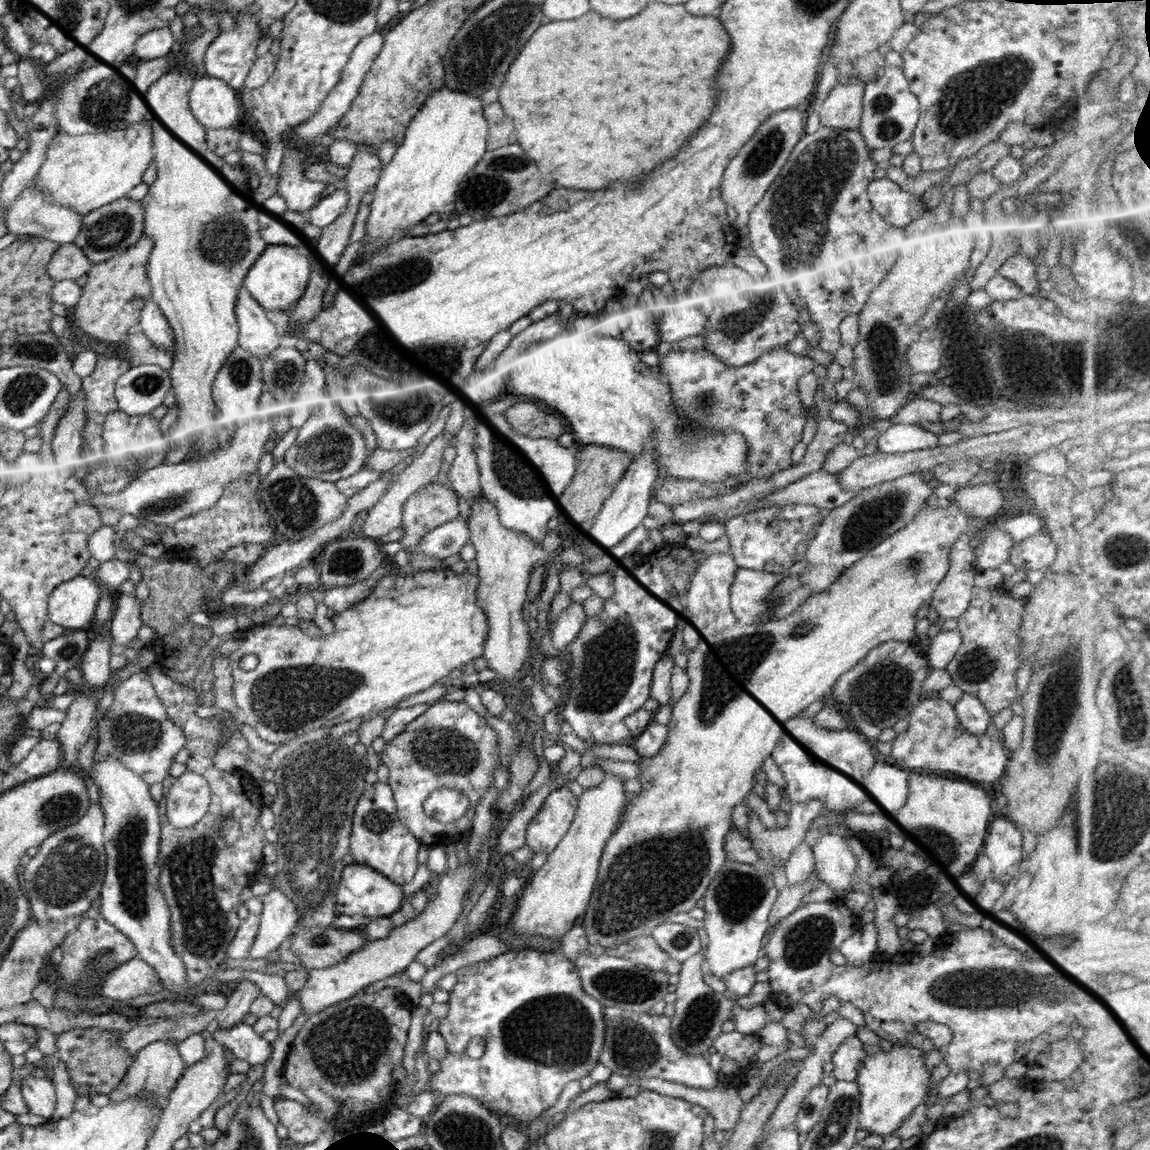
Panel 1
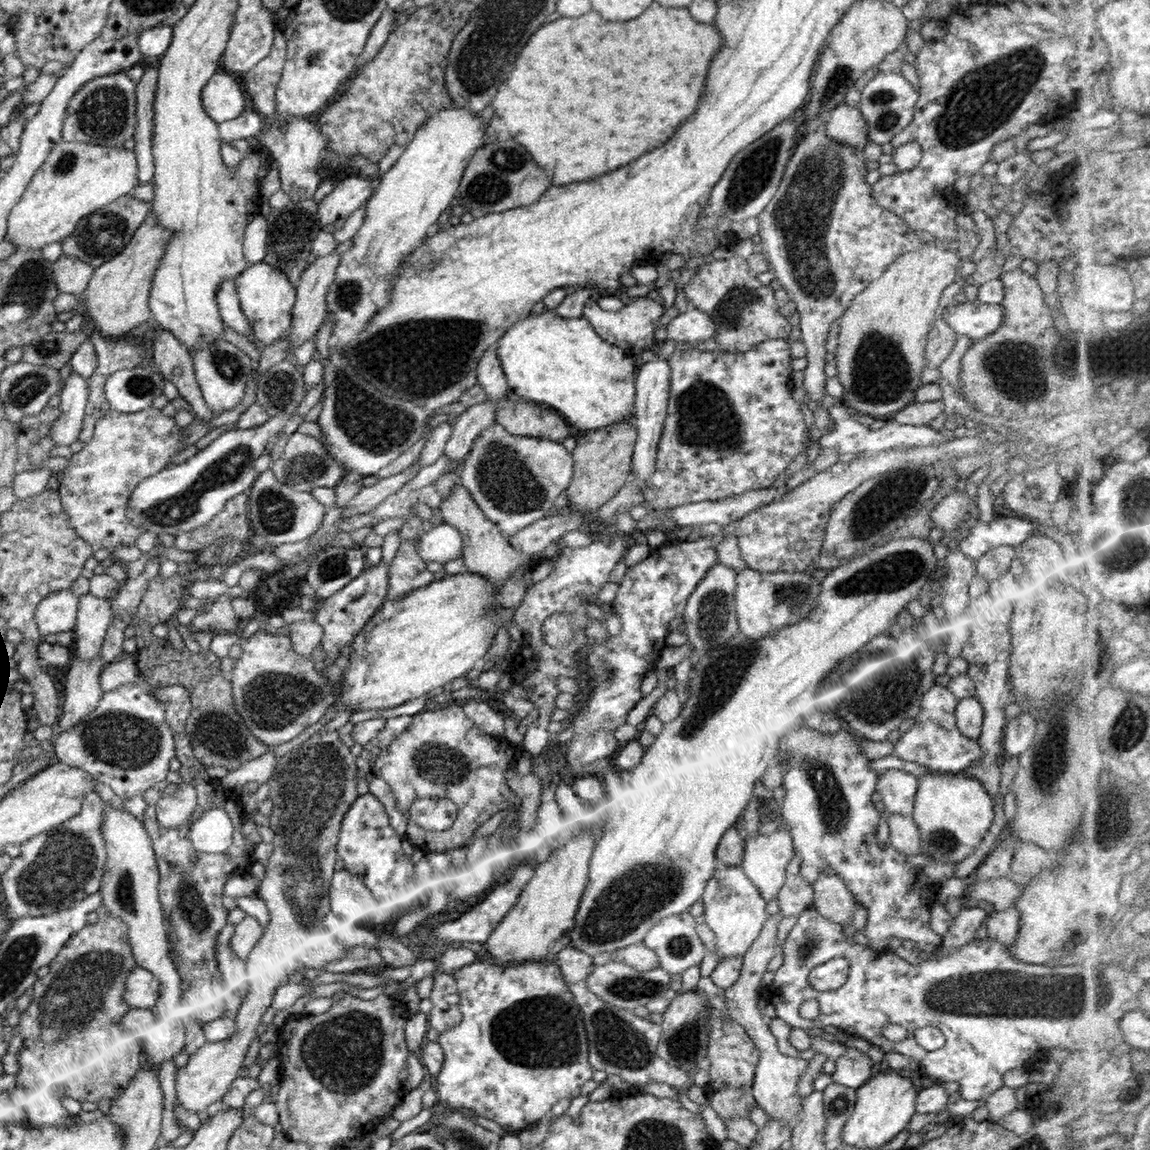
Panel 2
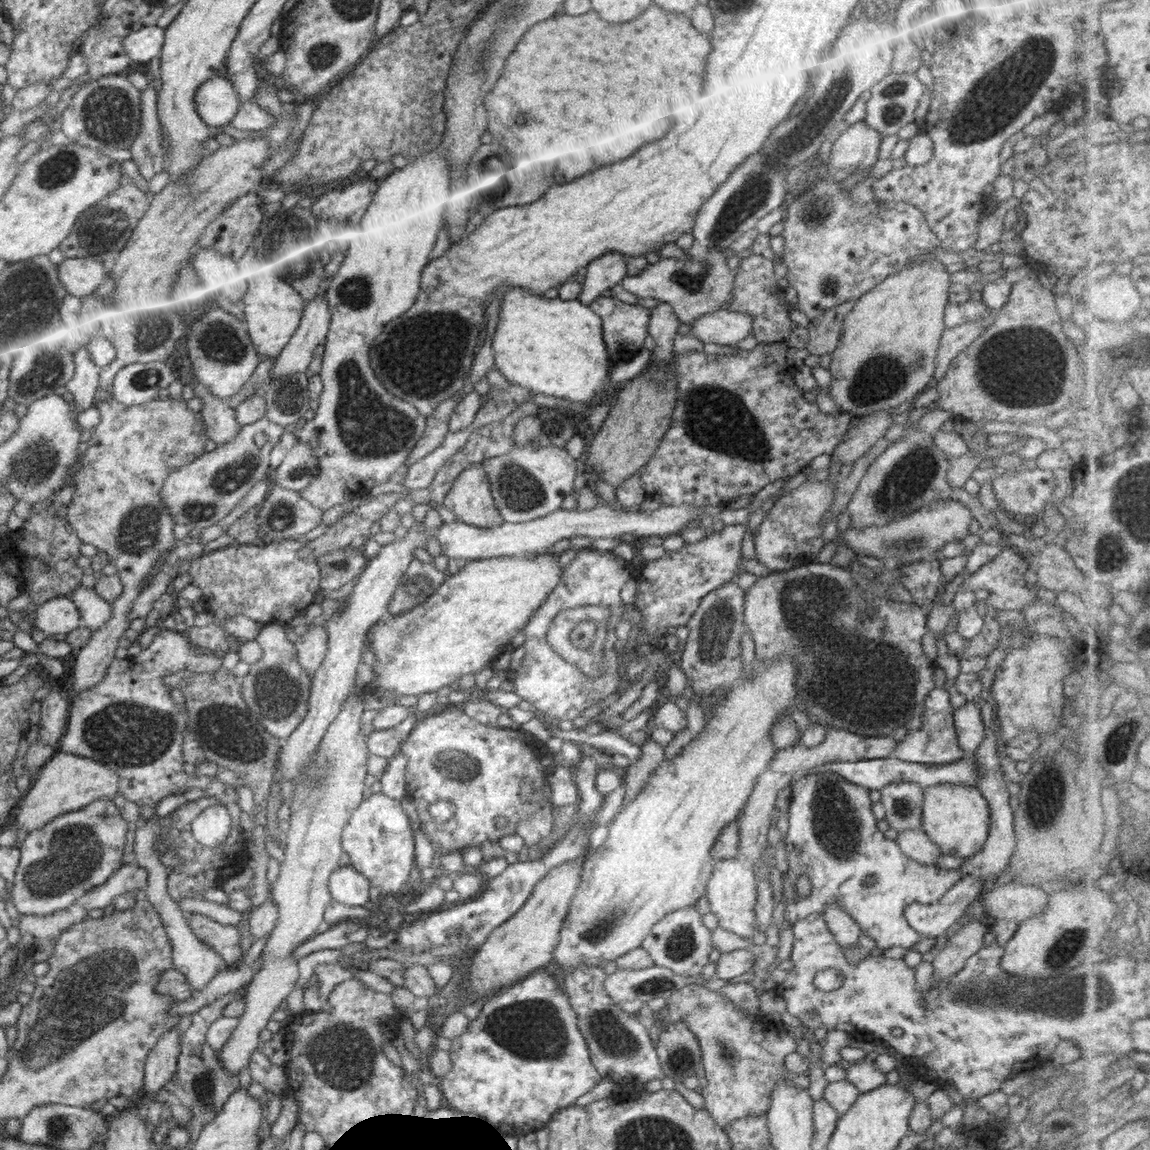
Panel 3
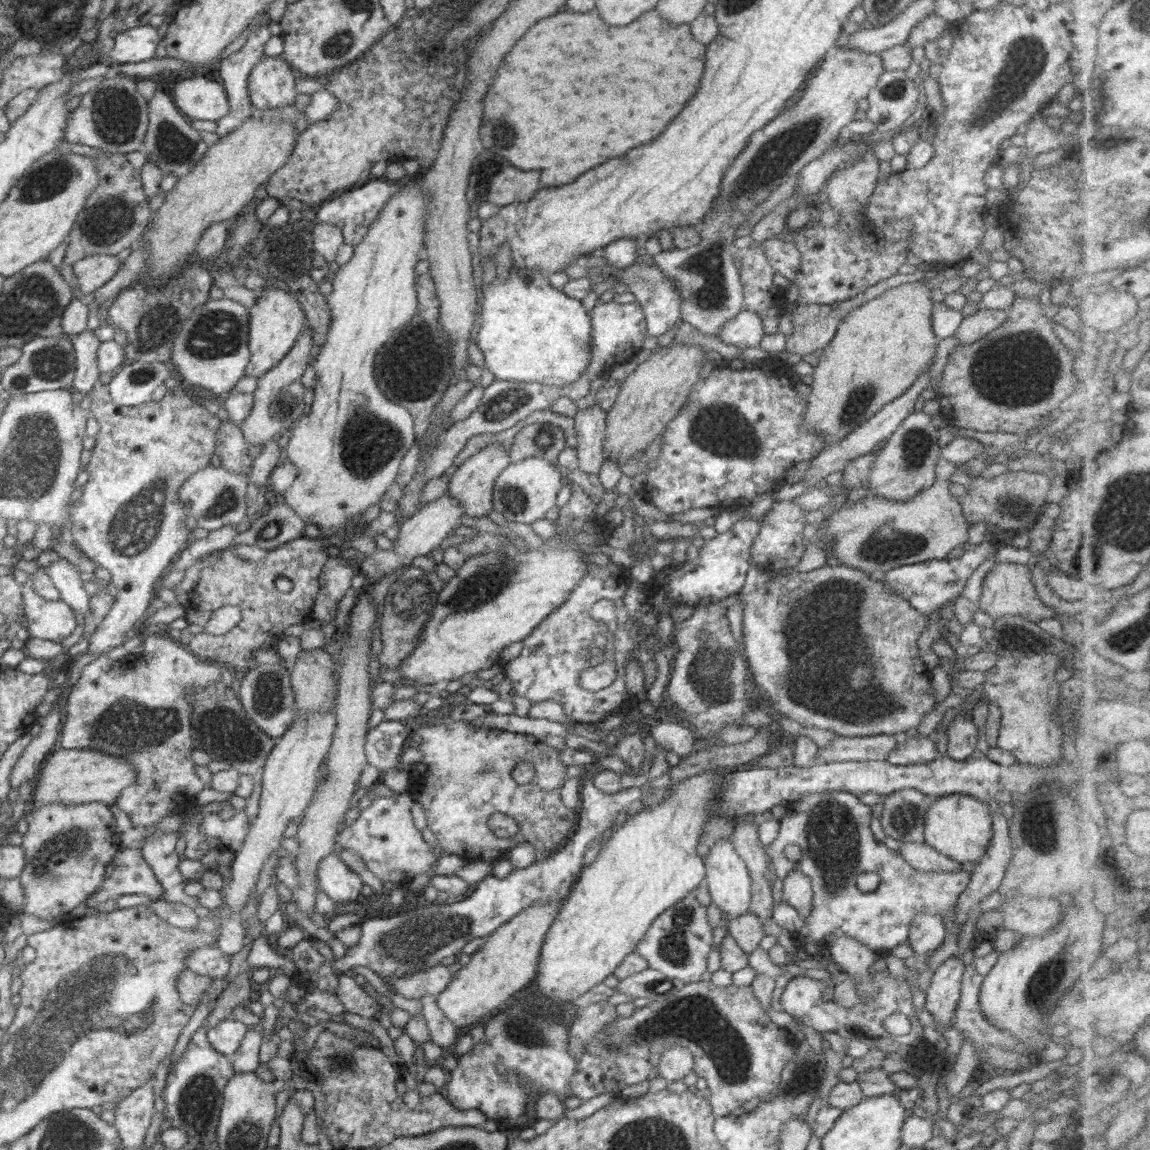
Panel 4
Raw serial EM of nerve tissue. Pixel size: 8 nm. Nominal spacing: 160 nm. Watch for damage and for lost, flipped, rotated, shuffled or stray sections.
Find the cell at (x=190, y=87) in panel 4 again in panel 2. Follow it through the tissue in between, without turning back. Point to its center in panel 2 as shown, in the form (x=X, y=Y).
(x=224, y=99)

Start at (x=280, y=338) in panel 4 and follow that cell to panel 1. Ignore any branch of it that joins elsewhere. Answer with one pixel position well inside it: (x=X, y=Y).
(x=279, y=279)

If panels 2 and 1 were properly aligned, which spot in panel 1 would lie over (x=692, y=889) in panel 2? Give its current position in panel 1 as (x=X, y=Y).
(x=698, y=885)

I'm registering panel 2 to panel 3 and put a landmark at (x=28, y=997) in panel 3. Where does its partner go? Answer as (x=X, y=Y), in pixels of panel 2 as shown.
(x=21, y=1000)

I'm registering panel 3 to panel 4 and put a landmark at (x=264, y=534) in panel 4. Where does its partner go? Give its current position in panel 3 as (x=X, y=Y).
(x=268, y=533)

